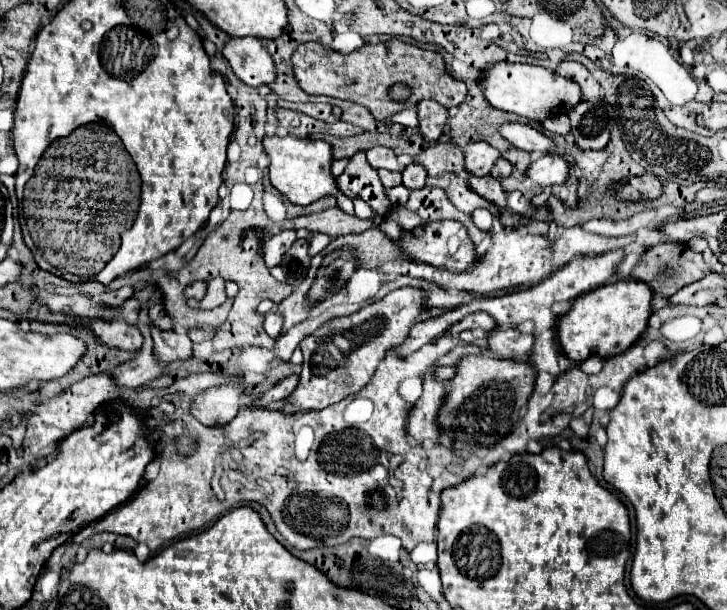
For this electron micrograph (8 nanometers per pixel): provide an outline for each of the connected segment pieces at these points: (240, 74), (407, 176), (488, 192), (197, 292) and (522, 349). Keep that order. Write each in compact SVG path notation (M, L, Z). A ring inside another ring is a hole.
M229 38L221 52L235 76L245 84L255 88L273 84L275 64L259 38Z
M411 163L402 172L402 184L409 190L423 188L427 180L427 172L420 164Z
M469 176L469 182L471 182L471 188L477 190L477 194L483 196L485 200L489 200L491 204L495 204L499 208L505 208L507 206L507 196L505 196L499 180L495 180L491 176L485 176L485 178Z
M193 282L193 284L189 284L183 290L183 296L185 298L197 298L197 300L201 300L205 296L205 292L207 292L207 282Z
M501 328L489 334L487 348L493 354L509 360L525 360L529 356L529 348L533 346L531 334L521 334L517 328Z

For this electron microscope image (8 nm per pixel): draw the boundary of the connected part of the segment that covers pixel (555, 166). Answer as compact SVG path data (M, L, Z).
M543 154L529 164L525 178L529 178L533 184L539 186L553 186L553 184L563 184L567 180L567 174L569 174L569 164L565 158L557 154Z

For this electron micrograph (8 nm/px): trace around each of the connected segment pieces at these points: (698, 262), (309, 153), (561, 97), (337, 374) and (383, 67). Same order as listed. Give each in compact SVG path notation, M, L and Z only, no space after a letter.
M663 242L663 244L657 244L657 246L651 246L645 250L641 262L633 268L631 272L631 278L633 280L641 280L645 284L649 284L649 288L655 292L655 294L661 294L665 298L673 296L679 288L687 286L687 284L693 284L701 278L705 278L709 274L709 268L703 260L703 254L691 250L687 244L683 242Z
M265 136L263 138L263 148L269 156L269 178L271 184L283 194L287 196L293 204L301 204L307 206L327 194L337 198L339 208L345 214L353 214L353 202L339 192L335 178L331 176L329 168L331 168L331 160L333 160L333 152L331 146L323 140L299 140L293 136Z
M507 60L493 62L481 70L479 86L493 108L513 112L535 122L541 122L551 114L557 114L559 110L569 110L581 102L581 90L573 80L557 76L551 70L533 64L511 64Z
M417 288L393 290L383 300L363 306L359 312L351 316L333 318L331 322L321 326L317 332L307 336L301 342L305 360L303 360L299 384L293 390L293 394L285 400L281 412L289 416L297 412L323 410L347 398L349 394L355 394L359 388L363 388L371 380L385 352L401 344L401 340L407 336L409 328L415 322L421 322L429 316L421 296L423 292Z
M397 38L379 44L363 44L359 50L353 50L349 54L341 54L335 50L331 54L331 50L323 48L317 42L305 42L299 44L297 50L293 52L291 66L299 88L305 90L307 94L313 96L323 94L329 98L361 104L379 122L383 122L385 116L389 116L389 112L393 112L395 106L401 108L401 104L387 98L387 88L391 88L397 82L409 86L411 90L411 96L407 98L409 104L417 104L419 100L431 98L441 106L451 108L451 106L459 106L467 96L467 86L447 74L441 54L421 50Z

